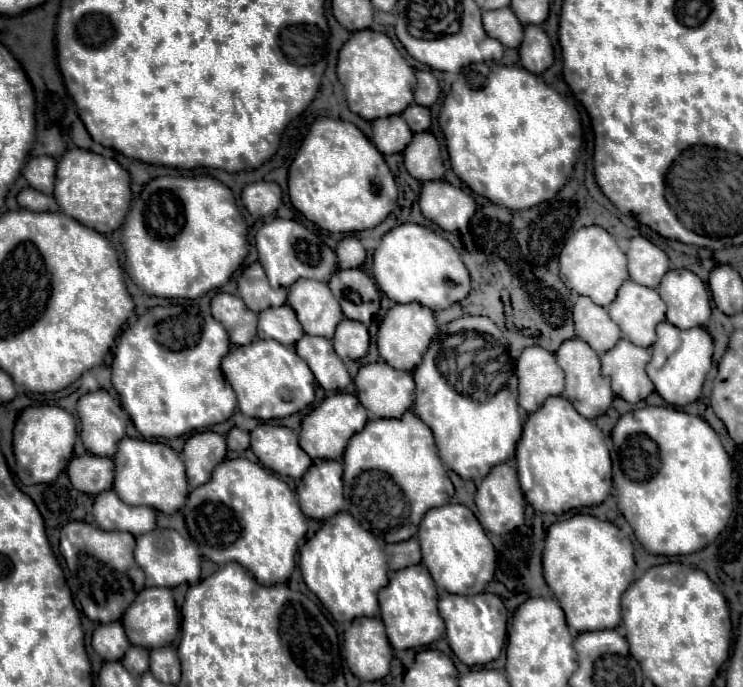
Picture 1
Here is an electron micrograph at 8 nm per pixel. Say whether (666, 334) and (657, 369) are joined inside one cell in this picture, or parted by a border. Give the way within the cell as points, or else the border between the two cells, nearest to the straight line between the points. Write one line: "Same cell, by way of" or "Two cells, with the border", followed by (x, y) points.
Same cell, by way of (658, 352)

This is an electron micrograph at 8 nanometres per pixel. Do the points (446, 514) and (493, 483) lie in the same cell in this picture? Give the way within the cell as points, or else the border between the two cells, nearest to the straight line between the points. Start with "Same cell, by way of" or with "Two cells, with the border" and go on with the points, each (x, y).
Two cells, with the border (476, 513), (478, 516), (479, 523), (481, 523), (481, 525), (483, 526), (483, 529), (486, 531), (486, 534), (489, 535)

